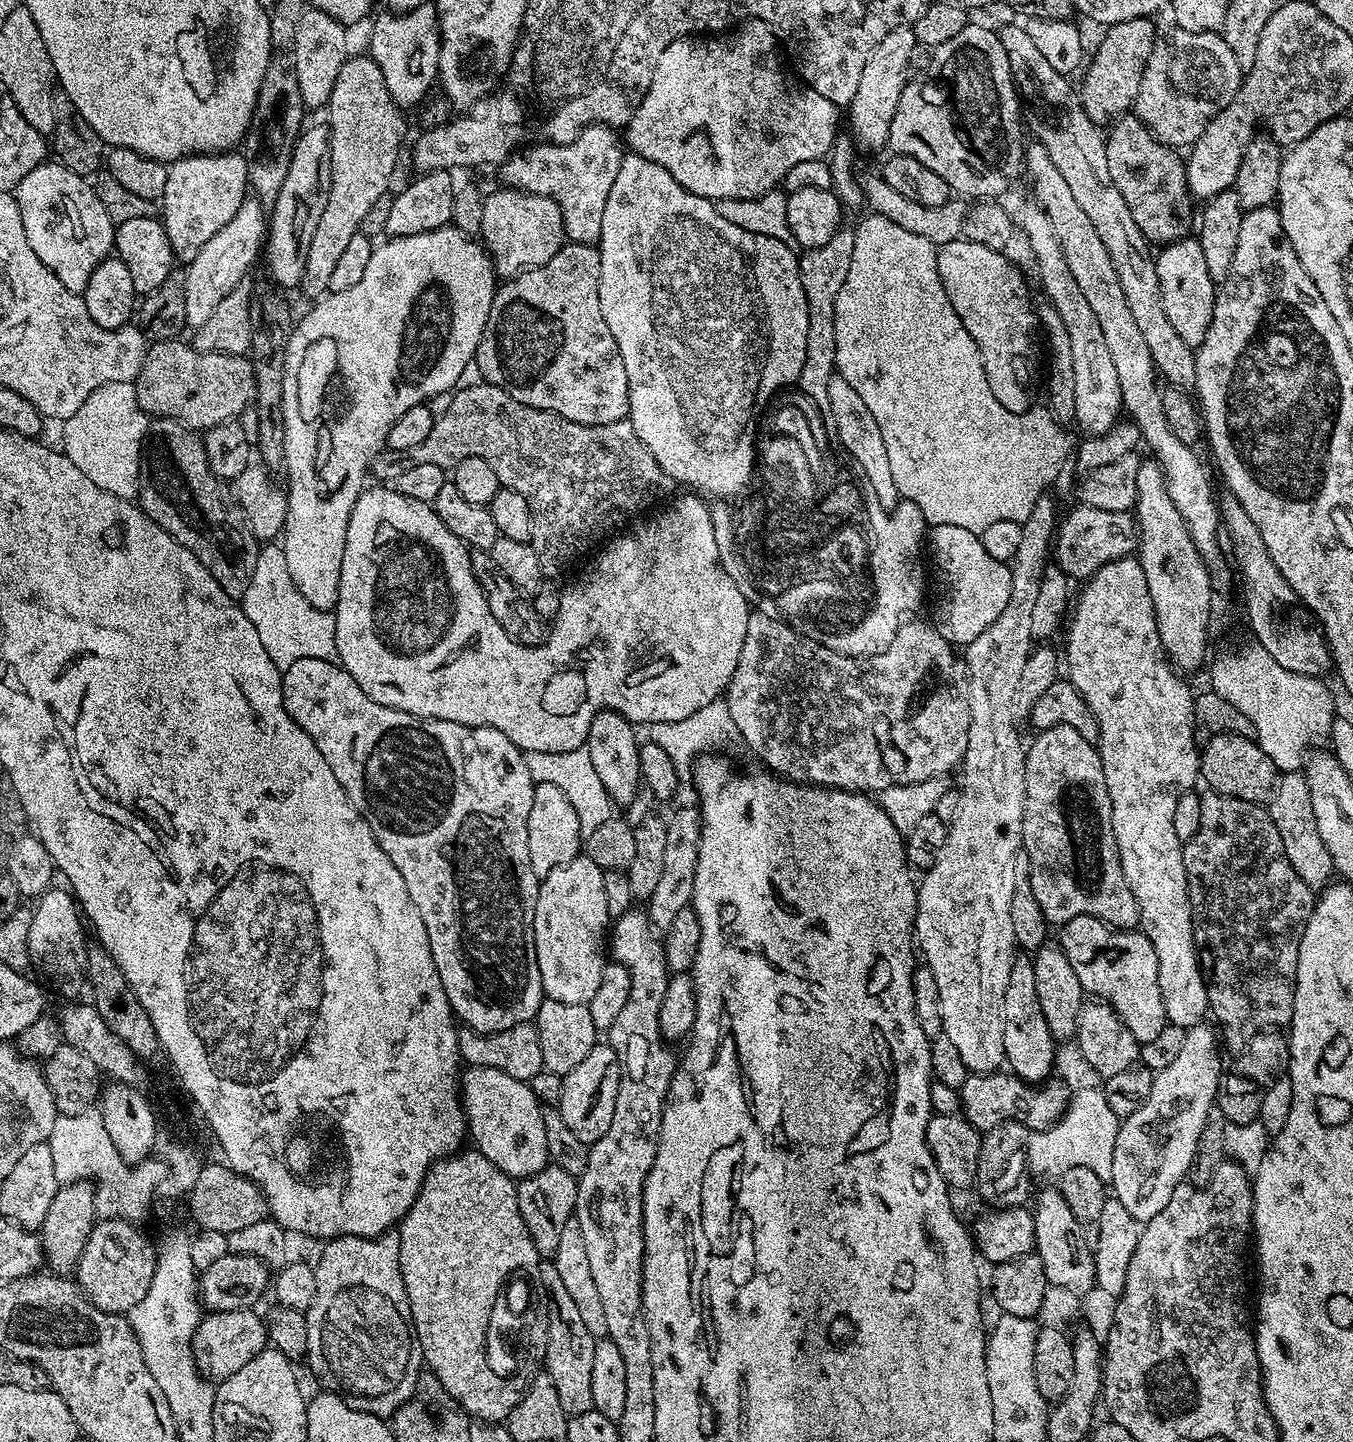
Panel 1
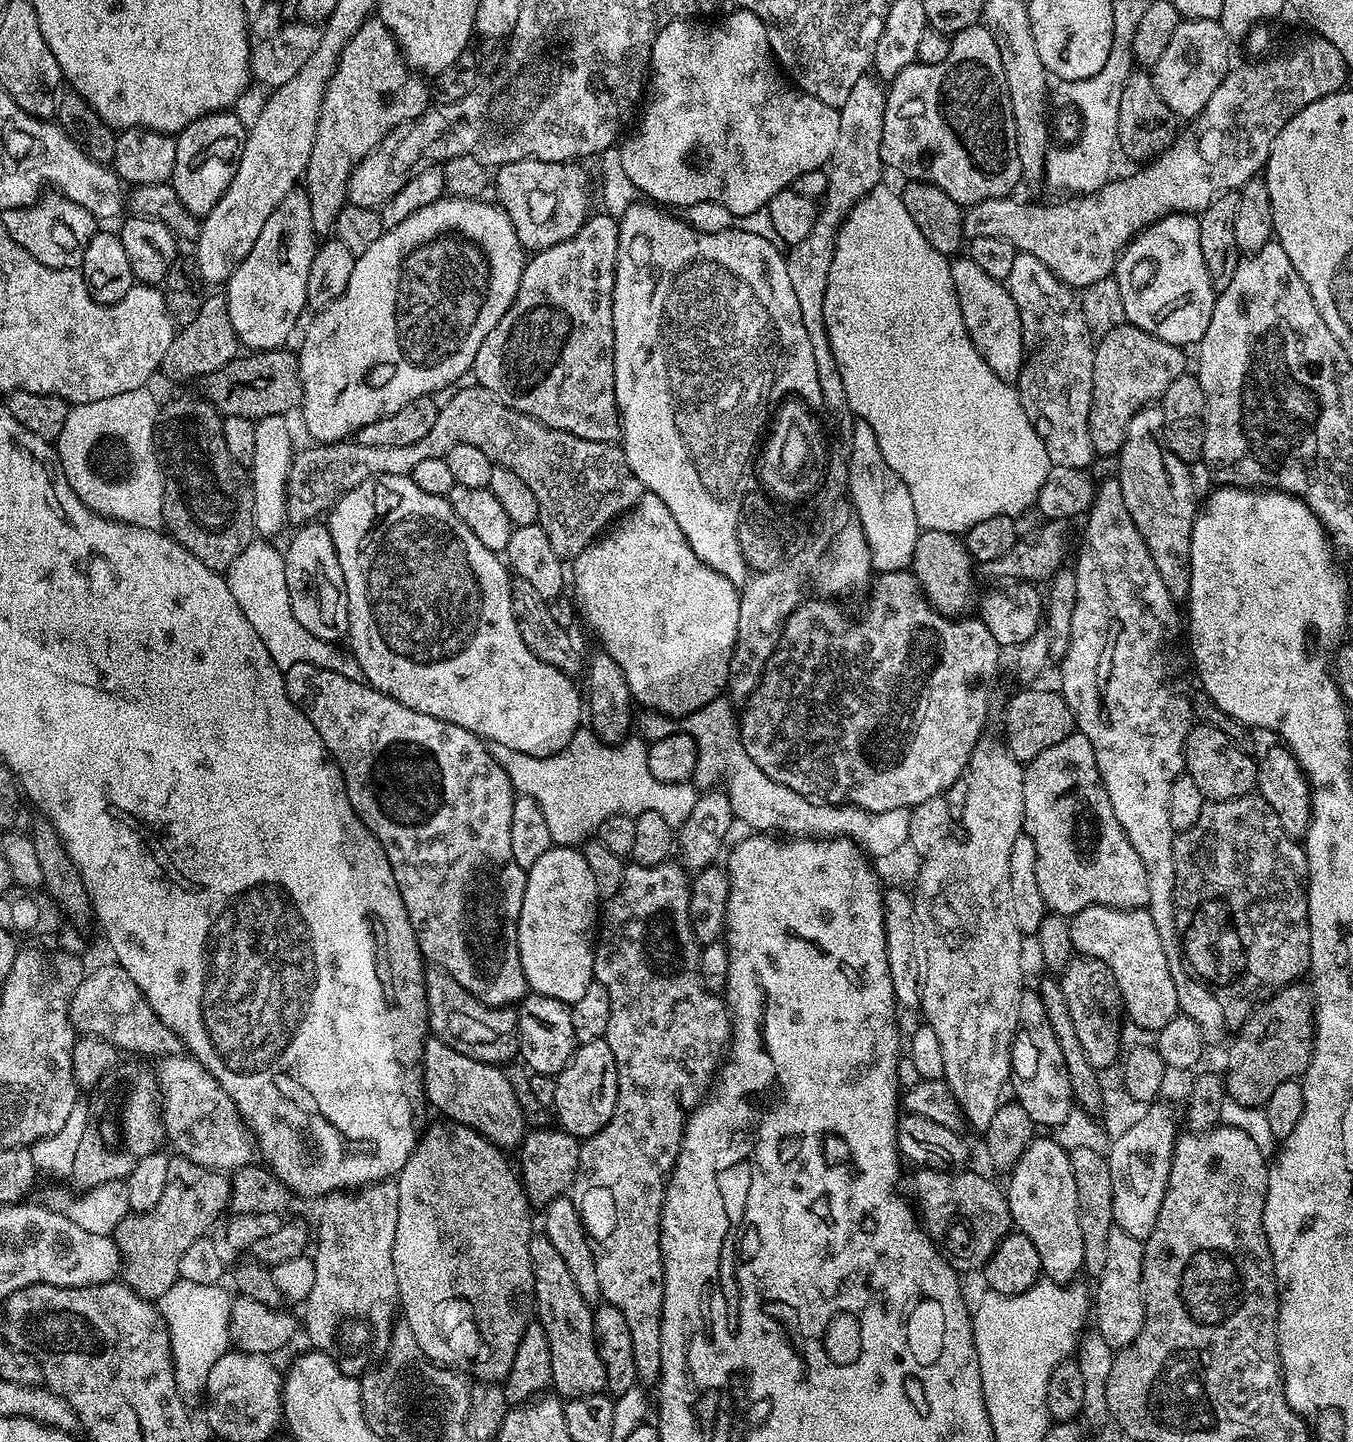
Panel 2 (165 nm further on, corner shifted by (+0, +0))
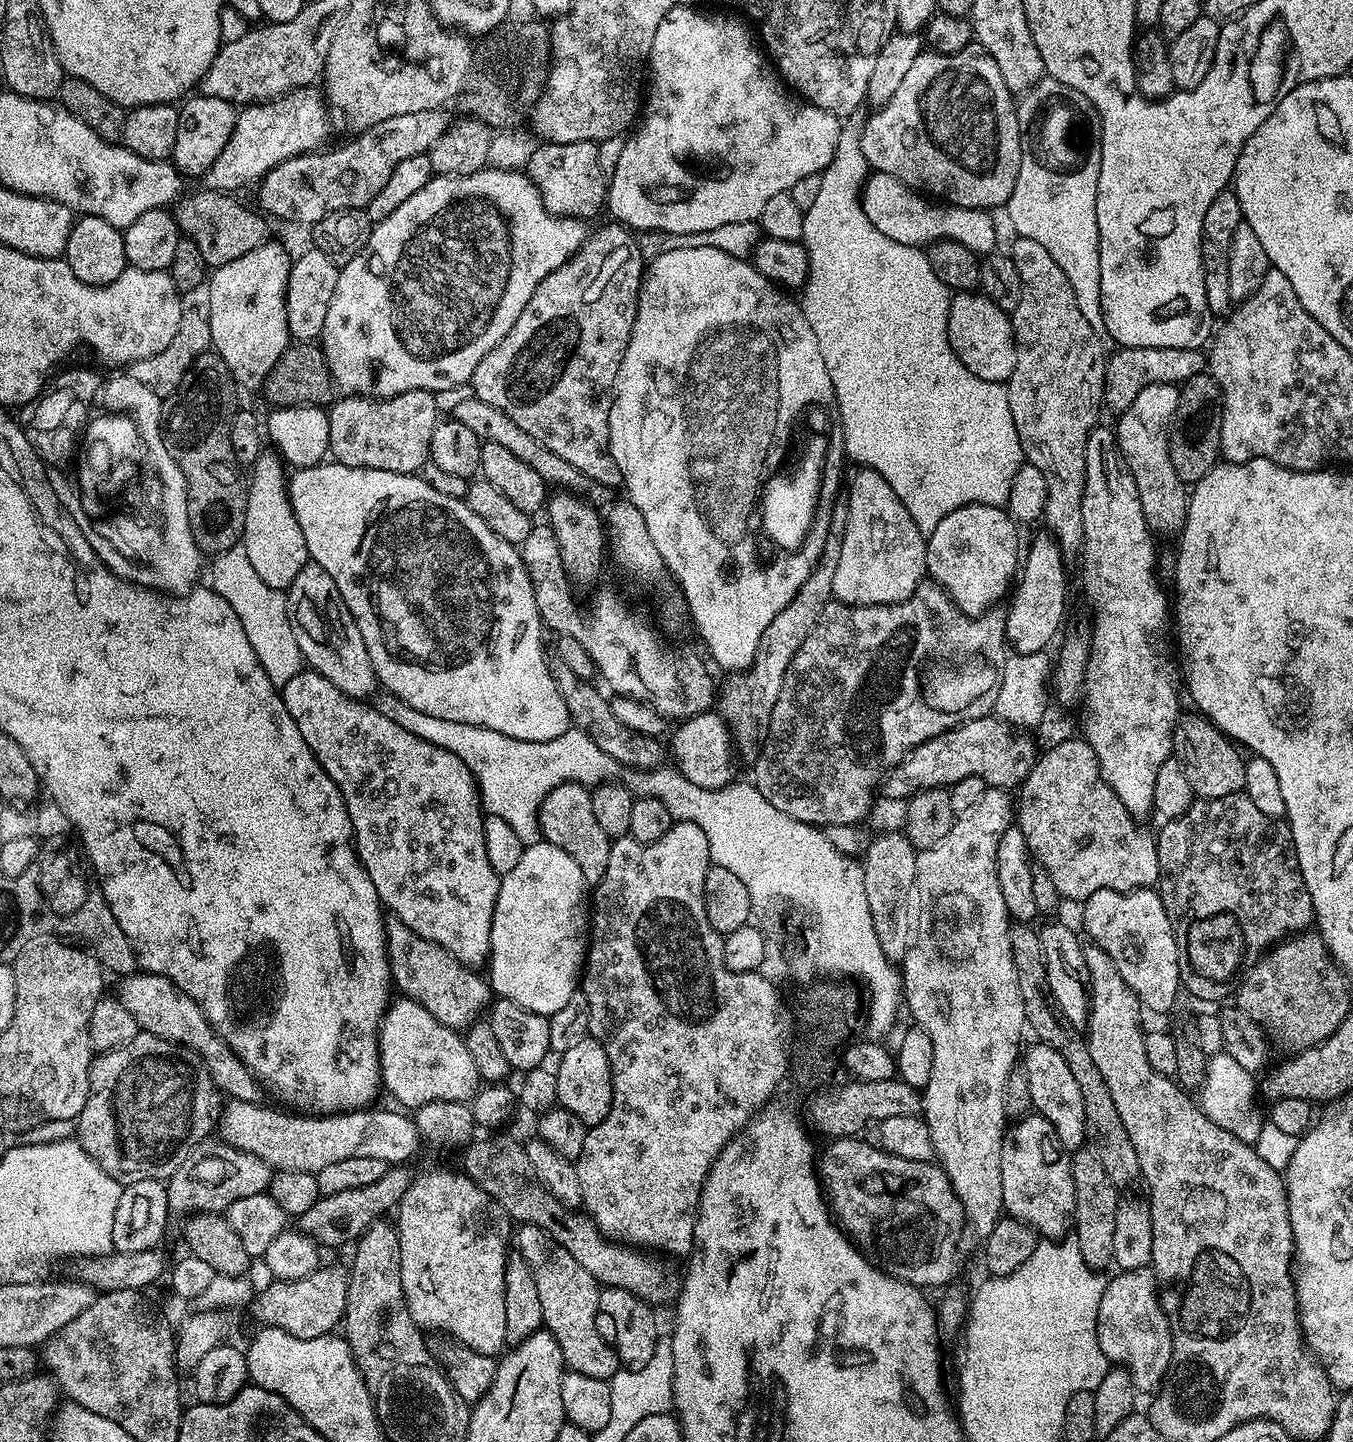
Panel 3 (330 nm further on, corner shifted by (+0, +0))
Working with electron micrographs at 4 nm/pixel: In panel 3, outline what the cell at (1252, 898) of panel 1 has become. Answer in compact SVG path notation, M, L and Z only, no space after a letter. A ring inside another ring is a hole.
M1243 791L1226 794L1226 798L1193 799L1186 814L1165 820L1159 826L1160 832L1155 833L1161 879L1158 888L1169 916L1176 918L1180 908L1184 911L1184 921L1178 924L1182 933L1183 991L1200 1000L1231 997L1234 988L1228 983L1232 979L1235 981L1273 946L1293 934L1303 933L1307 929L1304 927L1313 923L1310 894L1298 866L1292 831L1283 819L1262 814Z

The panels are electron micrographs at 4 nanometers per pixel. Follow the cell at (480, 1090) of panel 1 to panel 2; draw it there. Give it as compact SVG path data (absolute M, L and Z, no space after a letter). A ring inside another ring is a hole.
M435 1038L424 1041L422 1067L427 1103L431 1107L433 1104L444 1115L441 1117L473 1128L501 1150L519 1149L526 1135L524 1112L520 1109L515 1090L511 1088L503 1067L458 1054L458 1050Z

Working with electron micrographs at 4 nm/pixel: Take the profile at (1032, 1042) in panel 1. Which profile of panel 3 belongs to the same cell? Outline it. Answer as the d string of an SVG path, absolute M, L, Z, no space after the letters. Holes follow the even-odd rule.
M1036 1042L1027 1052L1028 1049L1022 1056L1022 1071L1030 1086L1032 1108L1042 1118L1046 1118L1050 1126L1054 1126L1054 1134L1058 1134L1058 1142L1062 1142L1065 1152L1071 1154L1081 1151L1088 1138L1086 1110L1082 1107L1082 1090L1078 1090L1078 1082L1074 1079L1070 1066L1066 1066L1066 1058L1062 1058L1058 1050L1043 1042Z

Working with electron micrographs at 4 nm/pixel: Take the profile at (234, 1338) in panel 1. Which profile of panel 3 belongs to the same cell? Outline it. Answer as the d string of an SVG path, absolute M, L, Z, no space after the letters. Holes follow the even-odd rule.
M321 1266L314 1274L297 1280L272 1280L255 1293L251 1301L252 1316L257 1325L286 1330L294 1338L309 1340L335 1333L341 1327L346 1298L348 1297L348 1272L340 1268Z

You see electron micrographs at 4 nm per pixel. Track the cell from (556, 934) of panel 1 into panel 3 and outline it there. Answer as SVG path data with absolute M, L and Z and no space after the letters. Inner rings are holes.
M541 842L525 847L522 858L500 881L498 902L490 926L490 955L486 979L499 999L509 1000L531 1012L551 1018L578 990L590 943L590 892L578 870L578 862L558 850L558 846Z

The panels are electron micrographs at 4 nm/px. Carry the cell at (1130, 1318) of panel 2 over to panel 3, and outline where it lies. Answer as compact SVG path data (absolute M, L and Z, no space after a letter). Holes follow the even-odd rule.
M1151 1267L1135 1268L1129 1272L1120 1270L1115 1274L1117 1276L1113 1280L1109 1279L1105 1283L1102 1302L1098 1304L1098 1318L1096 1319L1098 1346L1102 1346L1102 1354L1106 1354L1108 1361L1126 1369L1137 1393L1152 1394L1163 1384L1164 1377L1168 1375L1168 1370L1172 1366L1172 1331L1168 1316L1160 1305L1156 1274Z

